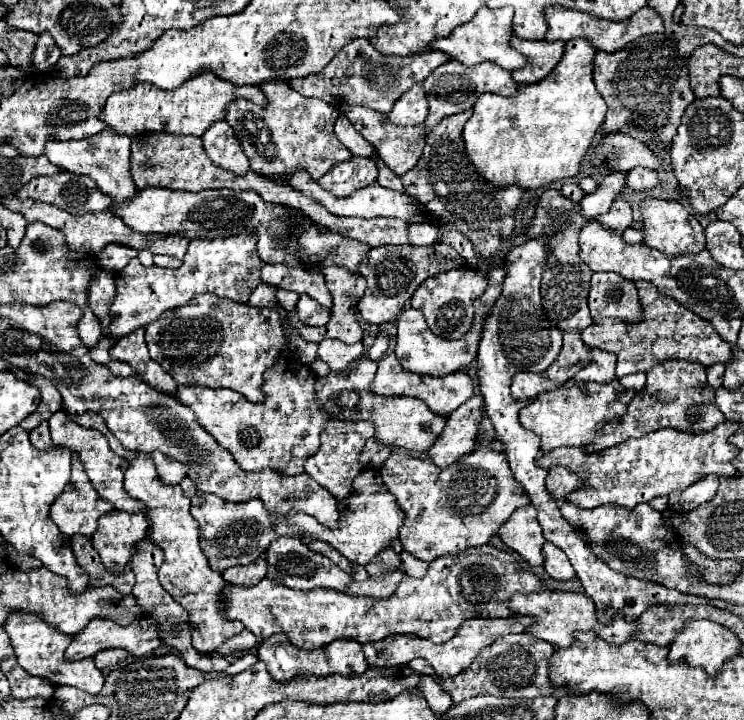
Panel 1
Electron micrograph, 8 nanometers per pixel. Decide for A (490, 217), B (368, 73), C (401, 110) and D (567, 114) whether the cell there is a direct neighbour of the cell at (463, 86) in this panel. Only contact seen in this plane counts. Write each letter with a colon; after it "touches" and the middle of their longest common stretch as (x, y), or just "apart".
A: touches (447, 116)
B: touches (434, 69)
C: touches (427, 102)
D: touches (496, 94)

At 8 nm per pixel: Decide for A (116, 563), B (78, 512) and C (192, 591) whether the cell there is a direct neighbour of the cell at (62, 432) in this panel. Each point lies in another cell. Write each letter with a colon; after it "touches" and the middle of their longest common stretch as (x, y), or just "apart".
A: touches (128, 511)
B: touches (91, 482)
C: touches (127, 492)

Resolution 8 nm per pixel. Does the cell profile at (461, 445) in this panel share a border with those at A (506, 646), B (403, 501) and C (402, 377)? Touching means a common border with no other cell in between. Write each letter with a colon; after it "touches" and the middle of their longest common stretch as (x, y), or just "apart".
A: apart
B: touches (448, 465)
C: touches (459, 406)

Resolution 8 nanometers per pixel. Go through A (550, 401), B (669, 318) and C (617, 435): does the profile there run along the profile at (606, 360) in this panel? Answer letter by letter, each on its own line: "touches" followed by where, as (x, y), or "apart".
A: touches (589, 382)
B: touches (614, 356)
C: apart

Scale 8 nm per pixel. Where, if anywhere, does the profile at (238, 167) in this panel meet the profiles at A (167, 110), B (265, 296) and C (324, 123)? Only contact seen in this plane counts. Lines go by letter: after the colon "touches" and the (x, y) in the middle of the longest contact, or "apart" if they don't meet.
A: touches (210, 125)
B: apart
C: touches (239, 142)

